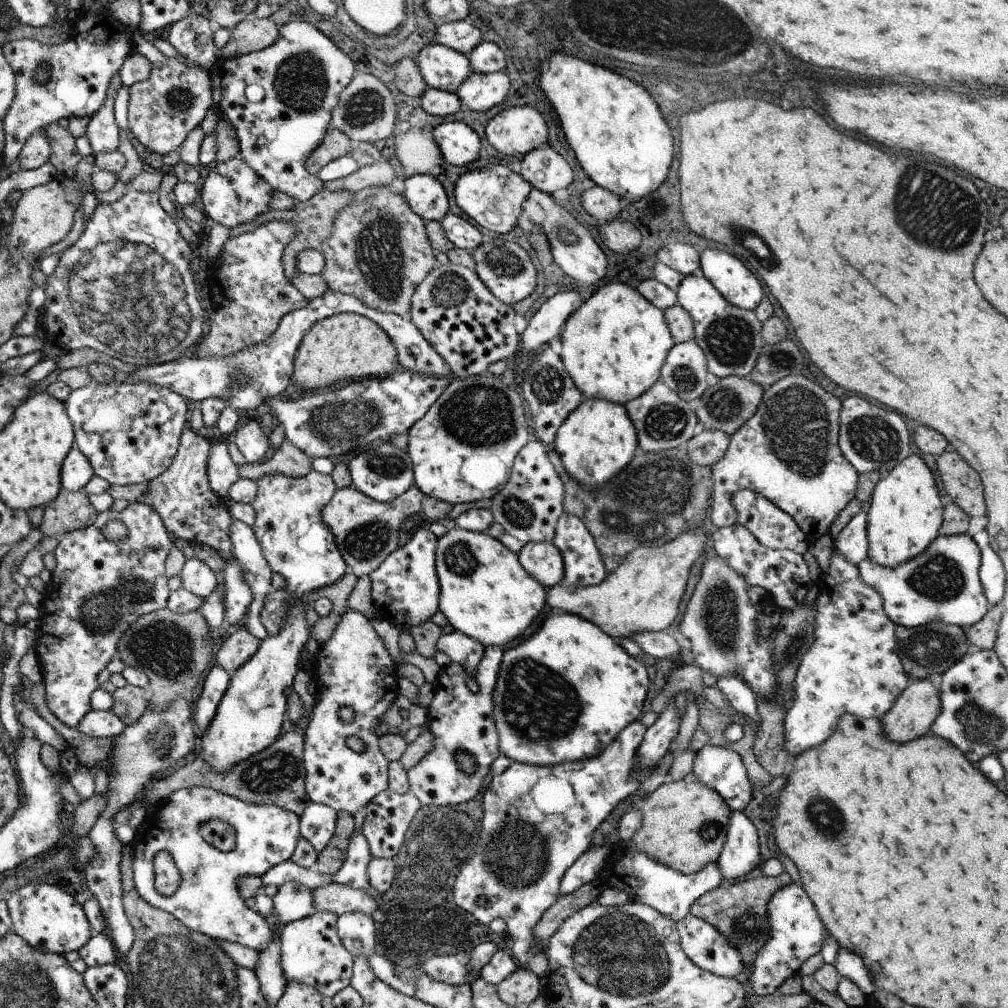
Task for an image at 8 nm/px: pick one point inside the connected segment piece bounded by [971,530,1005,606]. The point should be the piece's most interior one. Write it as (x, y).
(991, 572)

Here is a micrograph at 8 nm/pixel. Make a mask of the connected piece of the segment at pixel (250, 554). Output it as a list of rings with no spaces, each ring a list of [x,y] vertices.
[[[232,517],[230,540],[234,548],[234,558],[243,567],[244,582],[251,586],[255,597],[264,597],[273,590],[272,568],[262,552],[254,528]]]

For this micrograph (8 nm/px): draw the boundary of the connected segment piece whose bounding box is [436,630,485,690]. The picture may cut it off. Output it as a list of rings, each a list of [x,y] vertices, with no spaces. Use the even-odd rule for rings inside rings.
[[[460,631],[442,635],[436,644],[436,651],[444,652],[452,662],[464,666],[464,674],[468,678],[468,687],[475,687],[474,672],[484,656],[485,647],[474,638],[466,636]]]

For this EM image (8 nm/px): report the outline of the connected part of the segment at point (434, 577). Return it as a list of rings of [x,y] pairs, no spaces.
[[[419,529],[405,546],[396,549],[370,574],[371,597],[376,612],[400,631],[431,620],[439,611],[439,580],[435,565],[437,537],[430,529]]]

